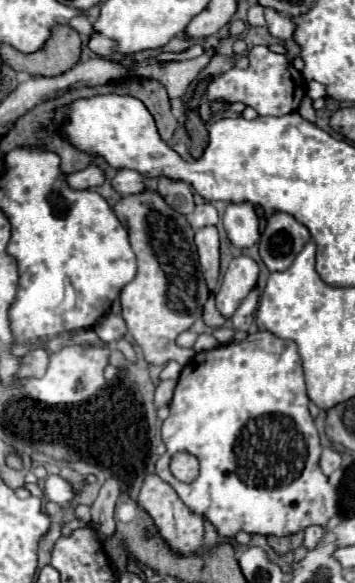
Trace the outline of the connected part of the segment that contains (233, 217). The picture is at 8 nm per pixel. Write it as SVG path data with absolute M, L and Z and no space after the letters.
M247 201L243 203L227 203L223 225L227 231L227 239L239 247L251 247L259 241L259 219L255 213L255 207Z

